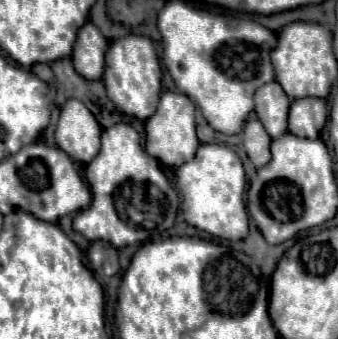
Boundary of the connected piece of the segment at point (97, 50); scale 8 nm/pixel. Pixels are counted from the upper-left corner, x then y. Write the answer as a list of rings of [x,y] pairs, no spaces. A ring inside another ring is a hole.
[[[87,21],[77,35],[75,47],[73,47],[73,65],[79,75],[85,79],[101,79],[103,75],[103,59],[107,49],[107,39],[101,35],[101,31]]]

